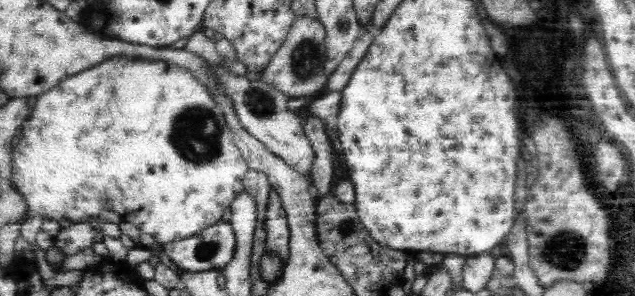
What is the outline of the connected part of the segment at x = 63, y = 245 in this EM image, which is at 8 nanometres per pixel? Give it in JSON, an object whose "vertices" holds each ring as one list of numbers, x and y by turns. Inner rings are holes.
{"vertices":[[88,221,72,223,70,226,60,229,52,238,52,246,66,256,78,254,80,250,86,250,94,243,95,234,98,233]]}

